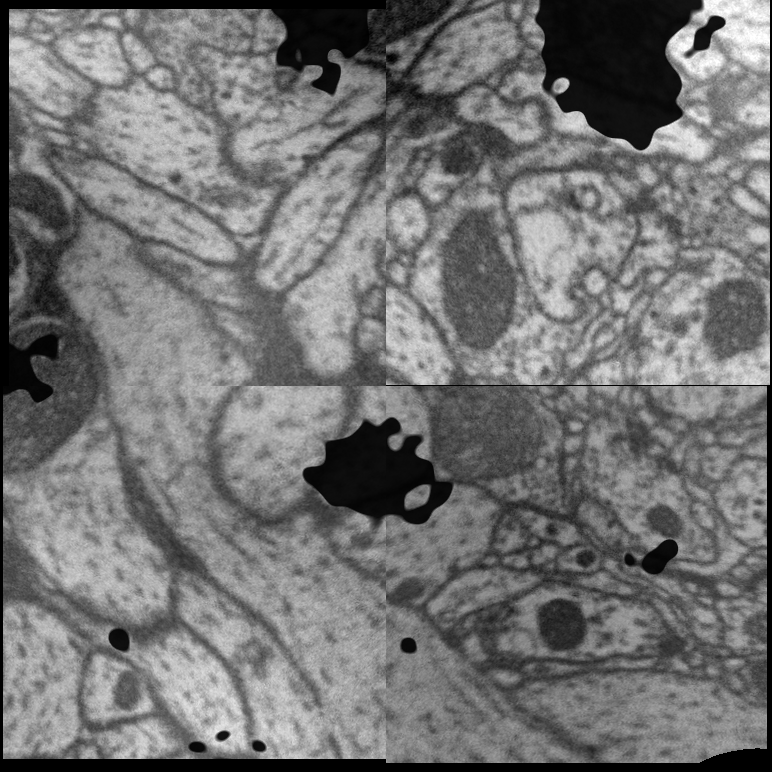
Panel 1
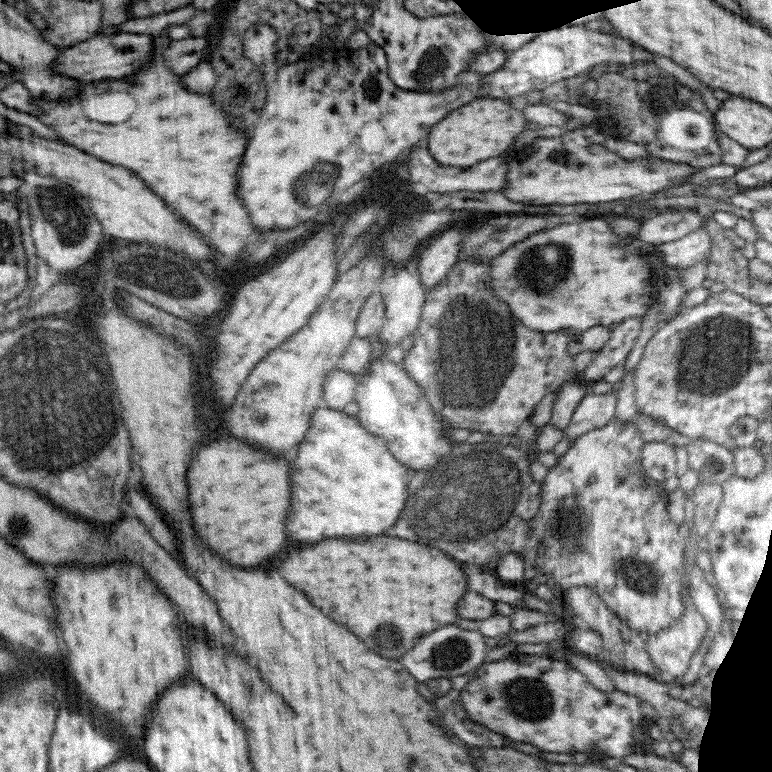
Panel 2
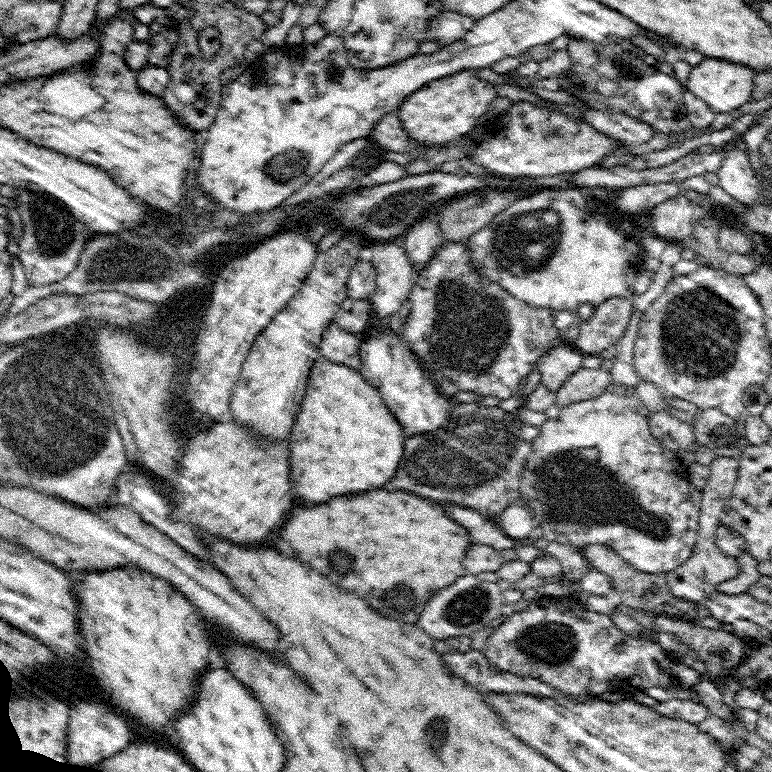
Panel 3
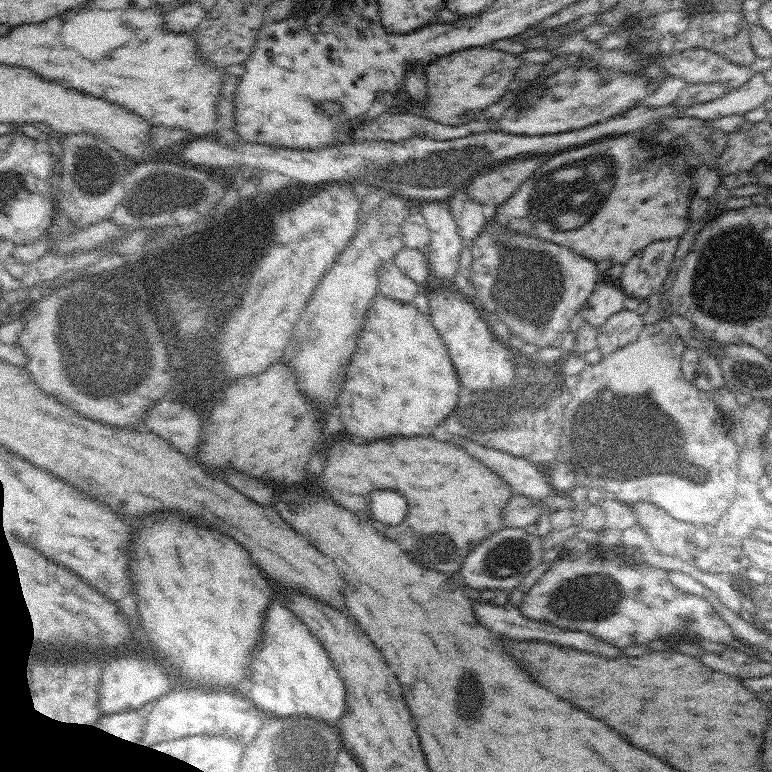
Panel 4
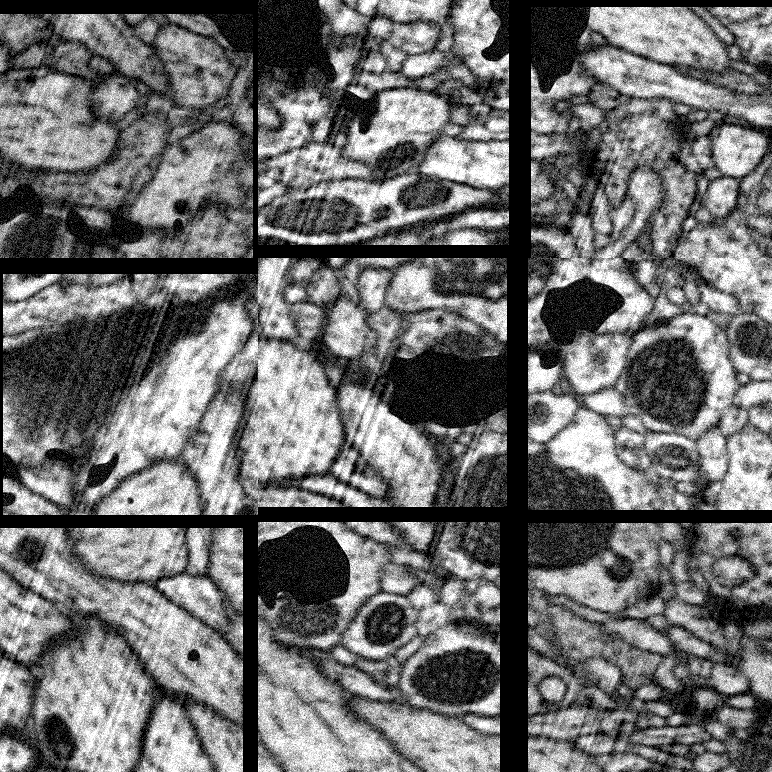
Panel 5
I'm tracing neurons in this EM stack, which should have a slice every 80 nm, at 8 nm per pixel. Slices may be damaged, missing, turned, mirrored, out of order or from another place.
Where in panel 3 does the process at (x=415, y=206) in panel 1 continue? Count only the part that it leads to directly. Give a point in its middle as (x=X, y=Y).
(x=395, y=274)

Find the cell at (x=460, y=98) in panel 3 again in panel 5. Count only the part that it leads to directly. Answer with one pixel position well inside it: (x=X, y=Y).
(x=391, y=135)

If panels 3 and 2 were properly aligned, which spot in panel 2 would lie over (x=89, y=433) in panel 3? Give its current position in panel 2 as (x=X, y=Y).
(x=94, y=428)

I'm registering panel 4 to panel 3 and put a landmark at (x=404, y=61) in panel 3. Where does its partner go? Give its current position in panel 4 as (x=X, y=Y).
(x=433, y=25)

